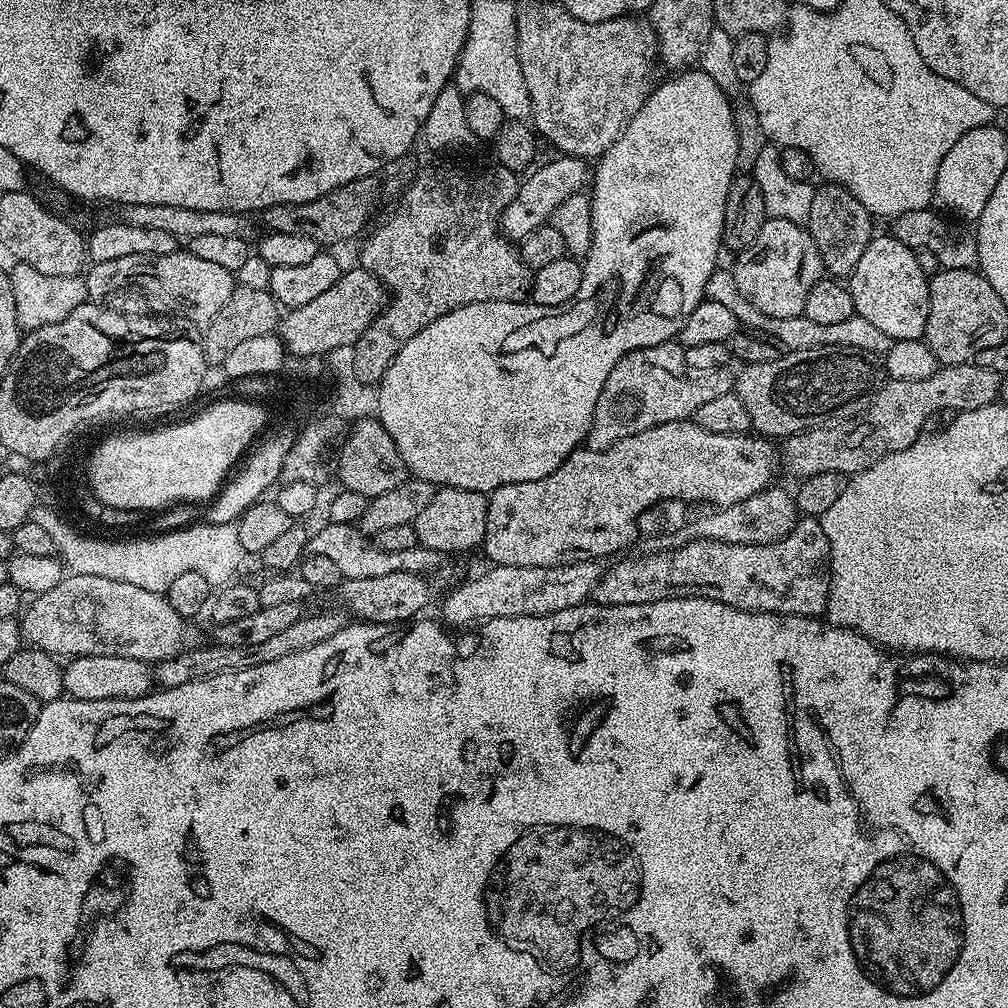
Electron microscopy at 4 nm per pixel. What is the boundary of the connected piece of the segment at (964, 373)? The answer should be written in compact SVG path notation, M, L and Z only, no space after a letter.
M975 362L940 366L937 371L921 381L898 381L889 379L872 399L872 405L851 418L833 422L827 426L809 428L807 432L796 432L783 441L782 464L796 475L796 478L813 476L819 472L843 472L855 474L866 470L874 462L892 452L906 450L923 433L923 420L943 407L953 407L958 413L978 410L982 406L997 403L1000 394L1000 373L986 370Z

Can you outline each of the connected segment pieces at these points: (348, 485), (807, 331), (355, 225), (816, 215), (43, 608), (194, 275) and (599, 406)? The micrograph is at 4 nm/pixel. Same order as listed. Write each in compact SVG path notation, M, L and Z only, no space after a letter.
M379 419L356 420L347 429L339 448L340 461L337 462L336 468L334 464L334 476L340 479L341 489L371 498L378 494L386 494L386 490L395 490L402 486L402 482L410 479L408 467L398 454L398 446L394 446L394 438L386 434Z
M718 270L712 275L708 283L707 295L714 302L726 306L726 310L730 310L730 314L734 314L743 327L766 330L766 334L774 334L774 338L779 338L782 346L786 346L789 352L818 350L819 348L853 348L869 354L884 354L893 343L889 336L882 334L882 330L877 330L871 322L866 322L866 318L858 315L846 318L846 322L837 322L831 326L810 322L810 318L804 315L795 316L789 320L770 318L770 314L762 314L744 297L742 290L738 290L738 282L734 282L731 271L728 270Z
M376 176L358 178L354 182L346 182L346 186L338 186L330 190L330 194L322 194L322 198L314 198L314 202L298 202L297 204L283 204L282 206L270 206L264 209L262 219L269 225L271 231L278 234L303 234L306 238L314 238L322 246L332 246L328 244L344 244L347 240L352 240L360 231L365 231L364 226L372 216L372 211L376 208L376 203L380 200L380 184Z
M824 182L821 185L815 189L813 194L806 227L810 238L814 238L814 246L818 246L818 254L824 263L825 273L832 278L847 278L851 276L854 266L858 266L862 253L866 251L866 246L873 238L872 223L874 223L874 217L871 212L866 210L866 206L862 206L862 202L858 202L858 198L854 198L854 194L850 194L850 190L831 182Z
M68 574L54 590L46 590L31 602L22 612L23 639L57 658L117 656L159 662L198 644L191 623L170 606L167 595L130 586L130 582Z
M187 250L157 256L129 254L126 258L113 258L111 262L98 262L87 269L84 281L89 297L96 302L111 297L113 295L111 292L115 288L134 284L138 287L135 289L141 290L149 297L157 296L162 303L172 307L169 309L184 315L197 326L207 326L212 321L214 314L218 314L222 306L226 306L234 287L233 273L222 270L222 266L198 258Z
M669 342L634 350L620 359L614 366L614 370L610 370L610 378L606 378L606 386L602 386L602 394L598 394L598 402L594 406L592 415L592 425L588 431L587 447L601 452L622 442L622 438L642 434L642 430L650 430L666 422L695 417L698 406L733 391L734 376L727 367L714 370L691 369L687 365L684 351L685 349L679 343Z

